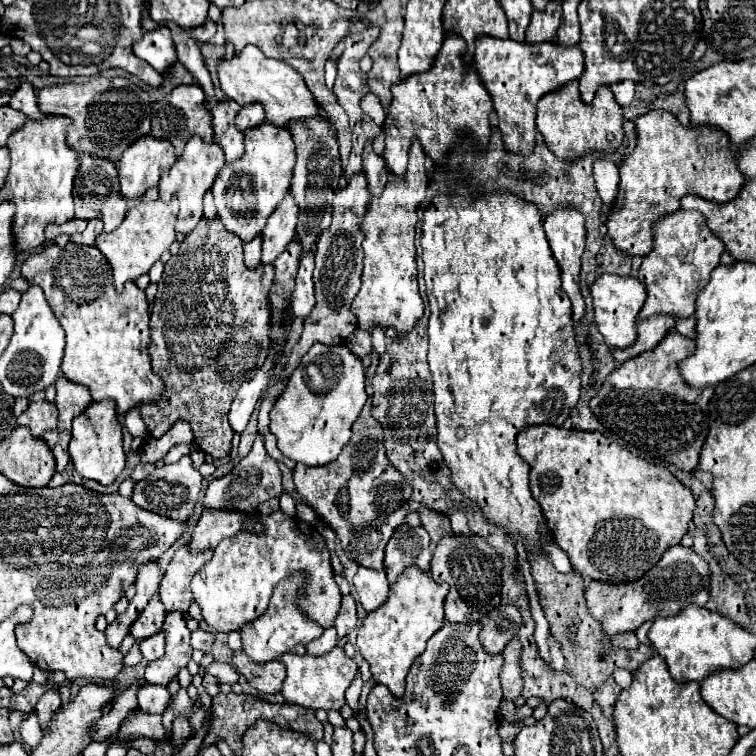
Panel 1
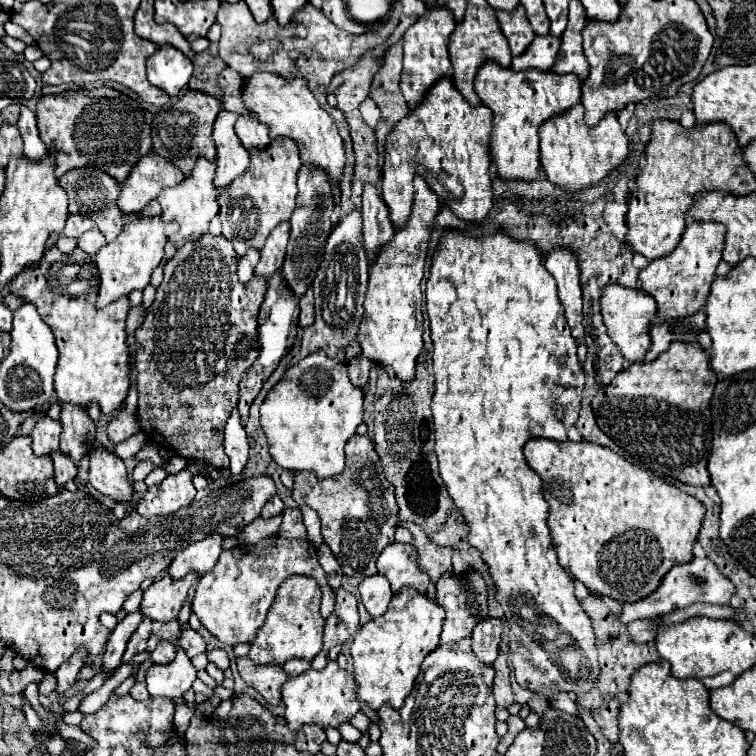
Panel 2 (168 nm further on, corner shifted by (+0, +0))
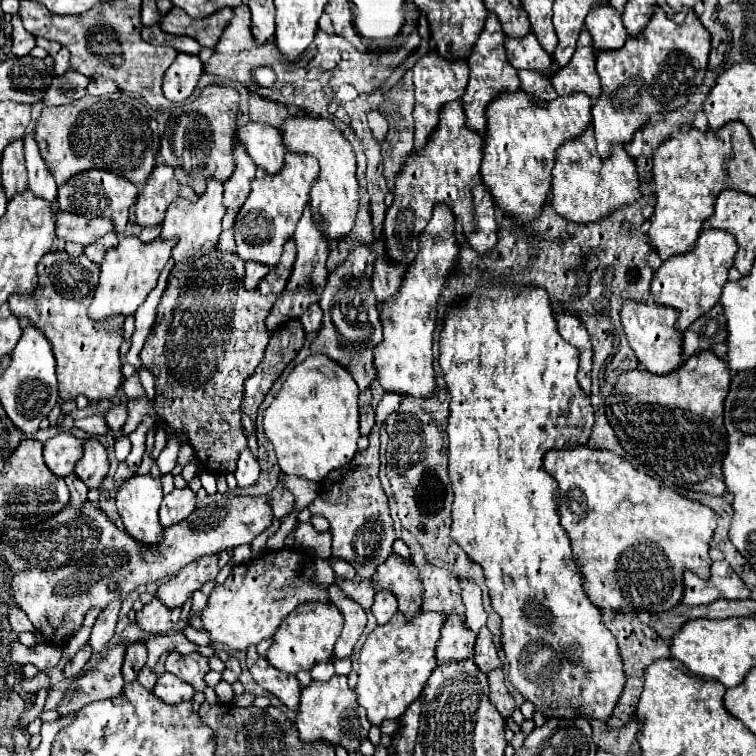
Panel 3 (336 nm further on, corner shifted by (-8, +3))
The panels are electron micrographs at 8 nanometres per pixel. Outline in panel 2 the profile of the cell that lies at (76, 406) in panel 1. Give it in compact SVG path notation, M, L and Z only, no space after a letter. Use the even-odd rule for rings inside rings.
M61 404L61 420L63 432L61 432L61 452L71 456L75 464L87 454L87 448L83 446L85 440L93 440L95 436L95 424L87 414L85 406L75 404Z

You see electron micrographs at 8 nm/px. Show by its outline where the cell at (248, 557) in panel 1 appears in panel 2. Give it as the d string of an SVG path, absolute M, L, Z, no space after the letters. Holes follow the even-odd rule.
M271 536L269 540L261 540L261 544L243 544L243 546L235 546L231 550L223 550L213 572L207 572L205 576L201 576L195 584L195 598L193 598L193 612L199 616L201 624L223 644L227 646L235 646L239 642L251 642L255 638L257 628L263 626L269 604L273 602L279 584L289 576L289 574L307 574L311 578L315 578L321 586L323 592L323 600L321 600L321 616L329 618L333 608L335 608L335 592L331 590L331 586L327 584L327 576L319 564L319 556L317 556L317 548L307 540L307 538L281 538L281 536Z

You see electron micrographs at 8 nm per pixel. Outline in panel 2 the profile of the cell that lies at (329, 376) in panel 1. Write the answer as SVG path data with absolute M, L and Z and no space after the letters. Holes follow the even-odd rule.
M311 352L299 364L291 366L285 376L273 386L261 404L261 428L269 442L269 452L281 468L309 470L319 478L333 476L345 466L345 444L363 422L363 388L353 386L347 374L347 364L325 356L325 352Z

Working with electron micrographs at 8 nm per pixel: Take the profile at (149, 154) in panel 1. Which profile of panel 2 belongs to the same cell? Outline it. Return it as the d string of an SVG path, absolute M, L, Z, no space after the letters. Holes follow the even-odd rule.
M149 152L149 156L143 156L137 162L137 168L133 168L129 180L121 184L123 188L117 204L125 214L141 212L153 198L159 196L161 188L175 186L183 178L185 176L177 166L163 160L163 156Z

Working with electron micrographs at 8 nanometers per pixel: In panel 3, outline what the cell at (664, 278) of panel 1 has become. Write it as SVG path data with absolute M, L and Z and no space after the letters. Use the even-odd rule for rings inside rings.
M705 229L693 251L667 259L655 271L651 281L651 297L655 303L679 311L679 319L677 319L679 331L685 331L697 317L701 317L713 305L717 305L721 297L721 289L727 283L727 273L733 267L733 257L737 249L739 245L731 233L719 229Z

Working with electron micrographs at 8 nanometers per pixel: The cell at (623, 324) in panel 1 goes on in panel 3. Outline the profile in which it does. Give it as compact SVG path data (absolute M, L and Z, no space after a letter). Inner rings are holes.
M625 301L621 309L621 321L625 327L627 341L631 349L635 351L639 363L655 373L655 375L669 375L675 369L683 365L683 333L677 331L677 309L655 305L655 303L637 303L637 301Z

